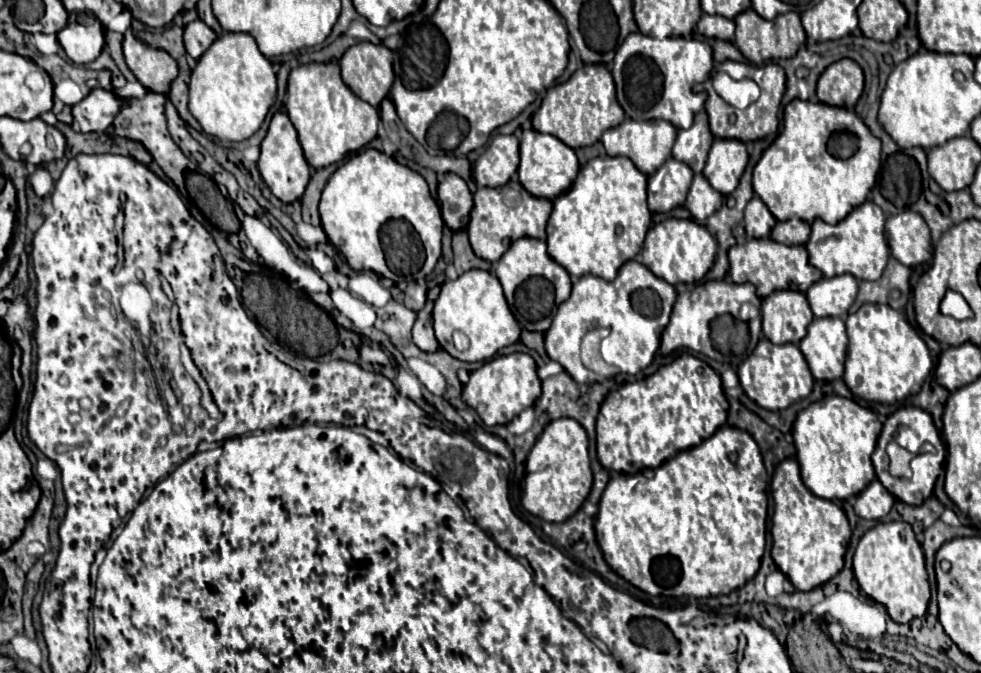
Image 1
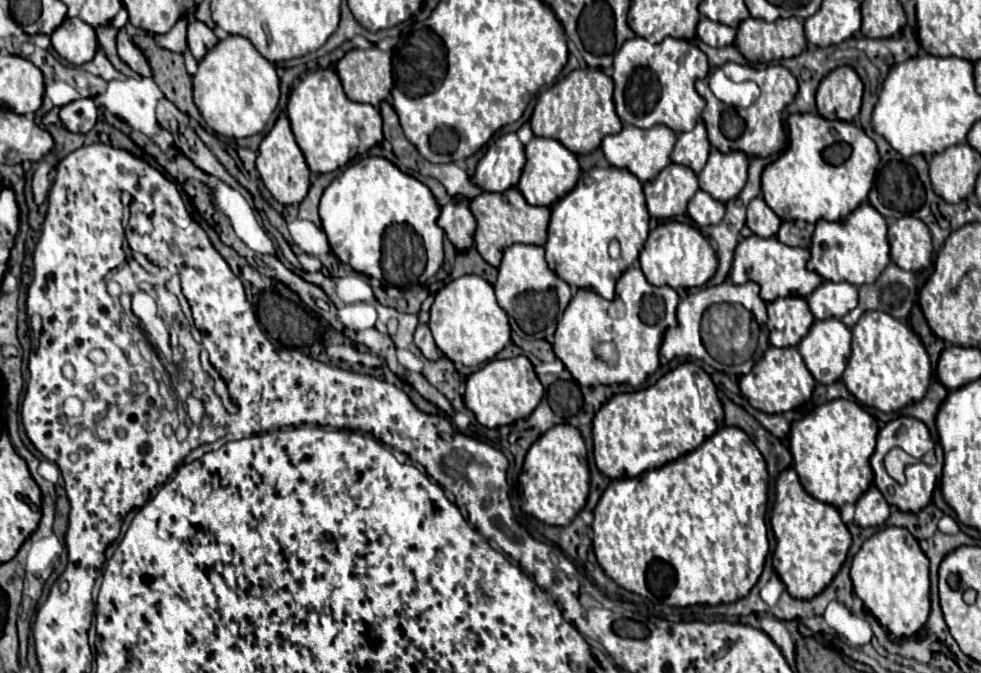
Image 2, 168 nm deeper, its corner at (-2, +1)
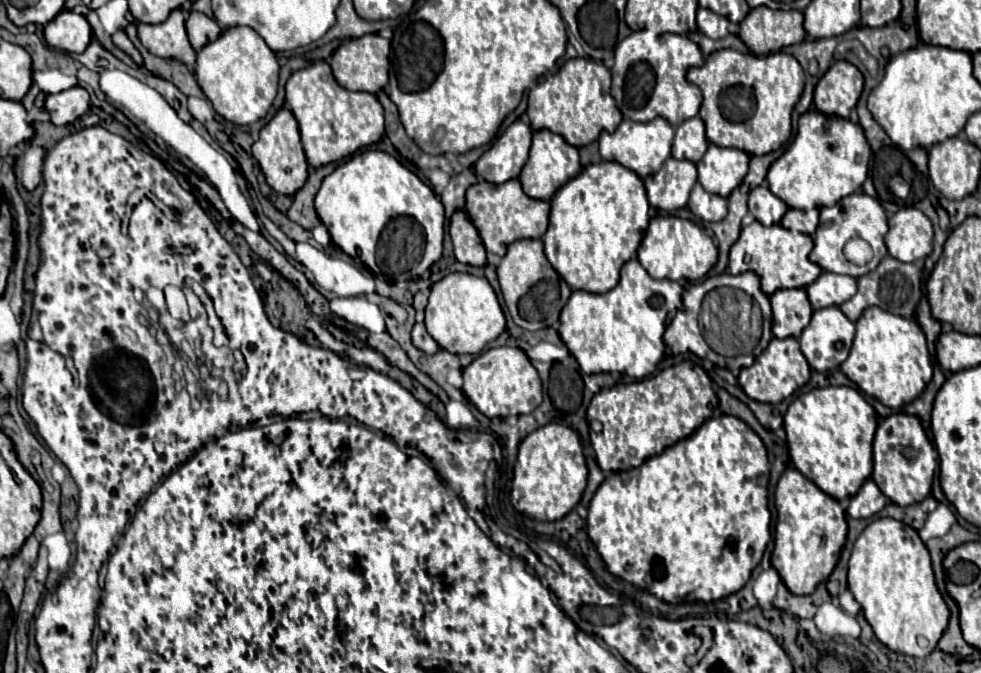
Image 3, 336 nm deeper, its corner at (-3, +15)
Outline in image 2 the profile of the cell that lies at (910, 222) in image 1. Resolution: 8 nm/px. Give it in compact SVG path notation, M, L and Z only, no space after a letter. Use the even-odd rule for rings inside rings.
M904 215L894 225L888 227L890 241L890 257L904 271L920 271L930 267L932 263L932 235L928 227L914 219L912 215Z

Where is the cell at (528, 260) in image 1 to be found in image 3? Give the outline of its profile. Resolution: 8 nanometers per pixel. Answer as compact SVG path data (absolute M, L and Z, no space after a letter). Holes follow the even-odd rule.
M519 239L513 241L507 247L505 257L501 259L497 267L501 293L505 299L505 305L513 317L513 321L529 331L543 329L543 327L555 327L559 325L559 313L563 305L567 303L571 295L571 287L565 283L565 279L553 269L553 265L547 261L543 253L543 245L533 243L533 239Z

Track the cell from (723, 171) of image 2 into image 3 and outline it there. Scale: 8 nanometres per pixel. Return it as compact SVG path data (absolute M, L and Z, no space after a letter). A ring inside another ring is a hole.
M715 143L709 145L703 159L697 163L699 183L715 195L729 197L729 193L739 187L743 177L747 175L749 155L741 149L719 147Z

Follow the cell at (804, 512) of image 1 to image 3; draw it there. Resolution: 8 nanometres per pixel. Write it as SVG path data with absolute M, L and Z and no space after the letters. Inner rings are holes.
M787 467L777 483L775 491L777 527L771 565L781 575L787 589L795 595L809 595L825 581L839 561L841 547L847 539L847 517L839 501L823 493L813 481L809 481L795 467Z

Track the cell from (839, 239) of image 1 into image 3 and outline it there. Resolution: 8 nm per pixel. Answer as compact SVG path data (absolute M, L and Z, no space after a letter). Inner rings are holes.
M851 193L847 197L843 197L843 201L839 201L837 205L833 207L823 207L821 213L819 213L819 229L817 233L813 235L813 241L815 241L815 247L809 255L809 259L813 263L817 263L821 269L825 271L831 271L831 273L843 273L843 275L851 275L851 277L861 277L869 271L873 271L879 261L887 255L887 247L885 247L885 235L887 235L887 215L885 215L885 209L881 207L881 203L873 197L869 197L867 193ZM853 237L859 237L863 241L867 241L873 249L873 259L859 267L859 265L853 265L851 261L845 259L843 255L843 247L849 239Z

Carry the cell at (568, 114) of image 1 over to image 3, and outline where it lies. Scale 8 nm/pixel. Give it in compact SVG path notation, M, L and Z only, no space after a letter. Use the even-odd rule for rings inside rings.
M575 57L563 63L563 67L539 83L529 93L527 115L531 119L531 127L549 129L565 137L565 141L573 147L583 147L593 143L603 129L613 133L621 123L621 111L615 105L615 99L609 95L611 73L605 65L595 63L585 57Z

